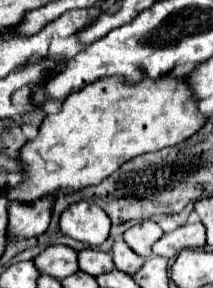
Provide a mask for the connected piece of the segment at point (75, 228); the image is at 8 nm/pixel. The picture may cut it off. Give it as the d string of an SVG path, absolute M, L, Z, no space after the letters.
M74 202L60 216L60 230L76 240L100 246L110 234L110 218L102 208L90 202Z

